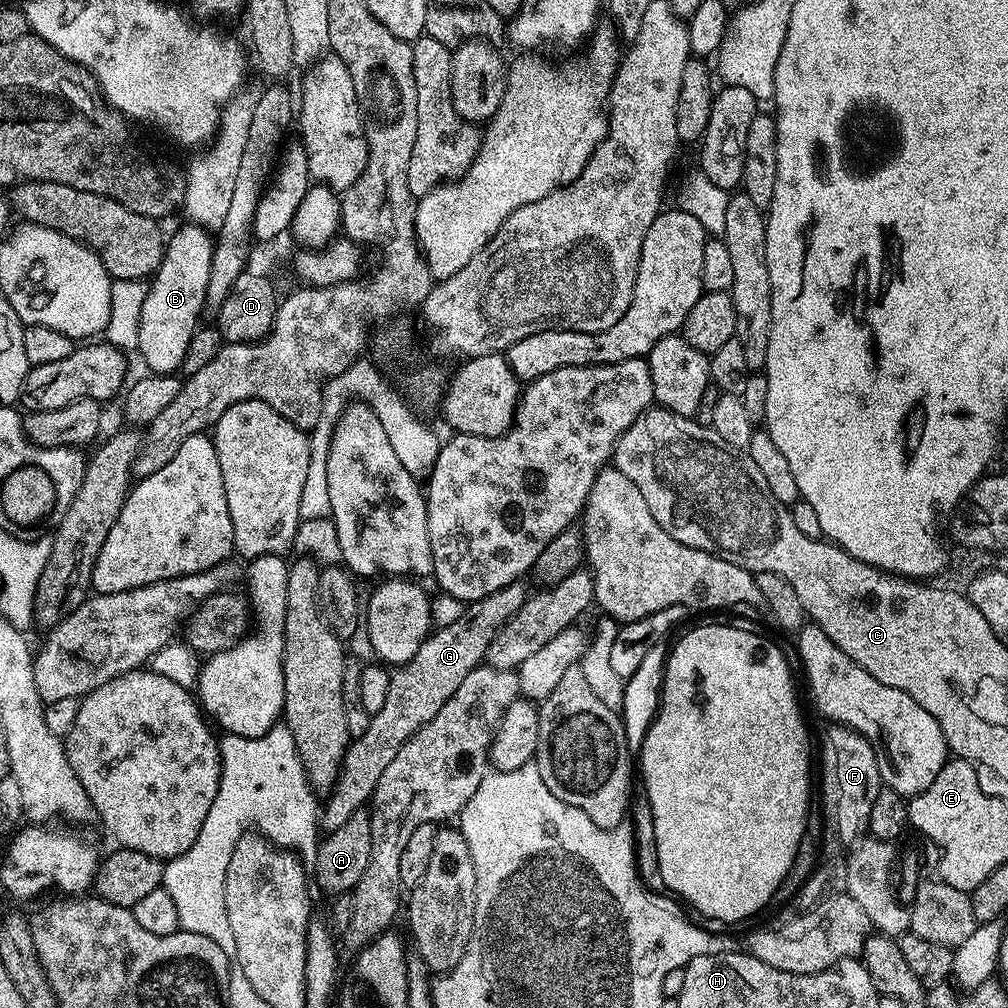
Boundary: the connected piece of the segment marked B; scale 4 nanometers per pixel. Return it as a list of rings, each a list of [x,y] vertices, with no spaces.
[[[184,222],[173,236],[171,233],[167,237],[164,257],[148,284],[148,293],[142,302],[142,314],[138,318],[135,351],[140,352],[149,373],[180,372],[180,363],[186,356],[186,346],[201,323],[200,311],[205,311],[206,308],[204,299],[206,286],[210,282],[213,247],[214,240],[209,229],[191,222]]]

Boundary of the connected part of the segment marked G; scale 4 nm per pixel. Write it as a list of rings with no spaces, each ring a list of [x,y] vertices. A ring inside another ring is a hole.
[[[515,580],[510,582],[510,586],[486,598],[471,601],[460,618],[450,625],[437,627],[418,648],[418,654],[392,672],[386,703],[378,714],[370,717],[366,734],[355,737],[349,743],[340,763],[336,786],[327,793],[328,801],[325,804],[323,801],[319,809],[318,824],[325,833],[338,830],[338,826],[344,825],[350,814],[361,811],[371,801],[378,778],[382,778],[394,754],[398,754],[404,743],[419,728],[426,726],[426,722],[430,722],[430,718],[434,718],[442,706],[446,706],[454,690],[462,686],[462,678],[485,663],[488,647],[490,642],[494,642],[498,630],[502,630],[504,623],[518,614],[528,599],[530,589],[526,585],[524,580]]]

